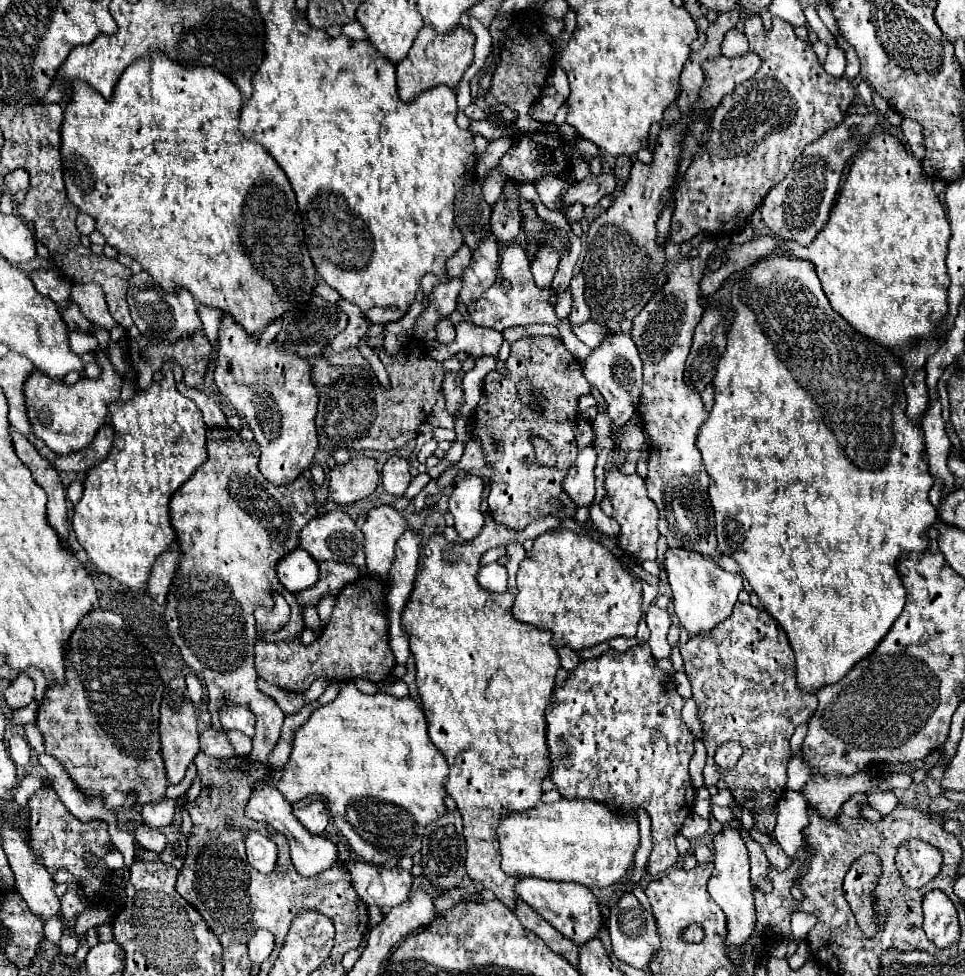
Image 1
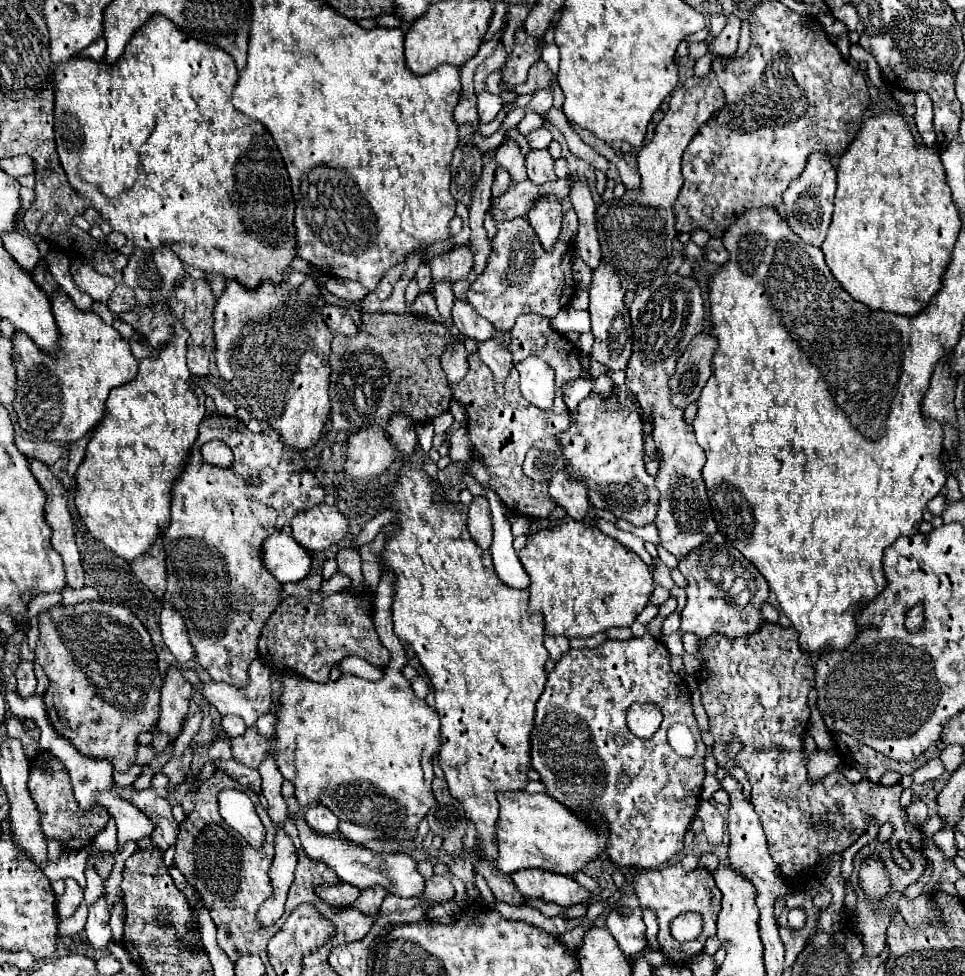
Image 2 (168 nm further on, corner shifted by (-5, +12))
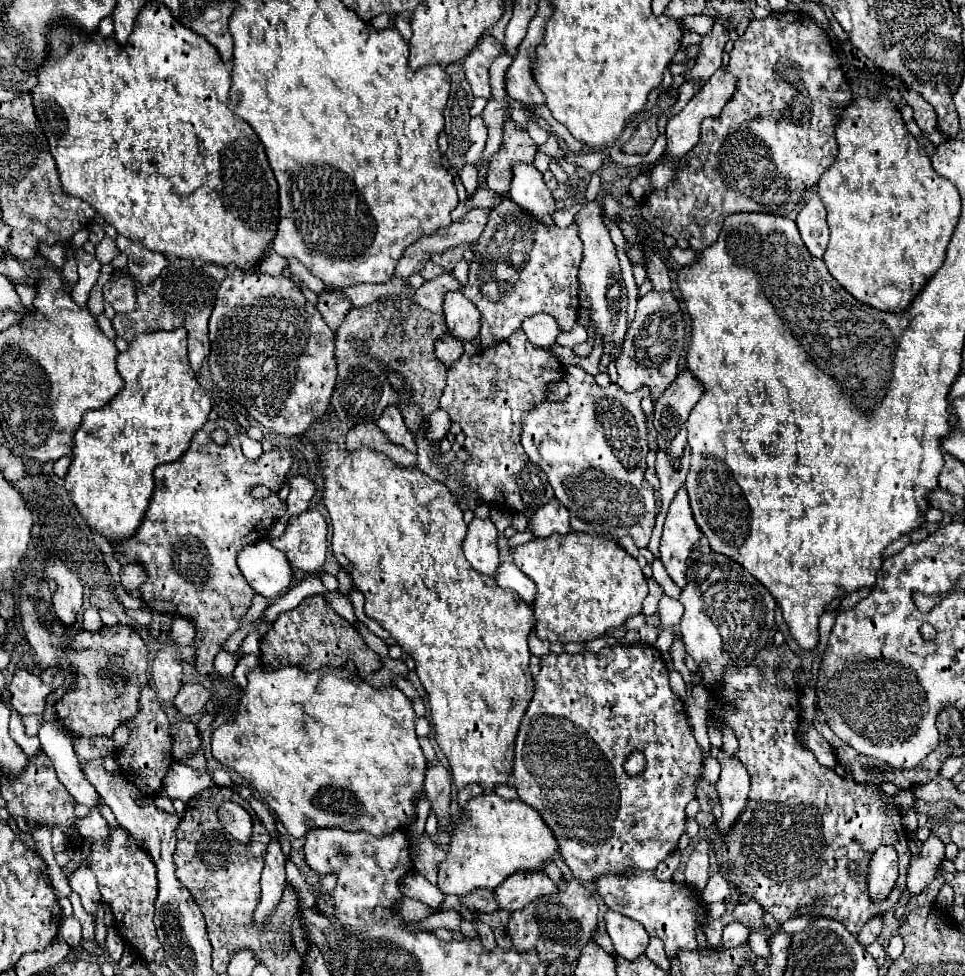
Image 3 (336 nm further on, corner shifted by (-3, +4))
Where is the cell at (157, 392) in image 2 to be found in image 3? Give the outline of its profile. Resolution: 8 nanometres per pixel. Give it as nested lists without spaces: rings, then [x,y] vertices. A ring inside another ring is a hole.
[[[182,327],[174,331],[138,335],[130,343],[130,349],[116,357],[116,365],[126,385],[108,405],[84,413],[82,425],[74,437],[74,459],[64,477],[64,487],[72,495],[72,501],[86,525],[110,543],[120,543],[134,537],[138,525],[144,521],[146,507],[154,493],[154,469],[182,457],[192,441],[192,435],[206,423],[212,409],[210,397],[198,385],[196,373],[188,365],[186,329]]]

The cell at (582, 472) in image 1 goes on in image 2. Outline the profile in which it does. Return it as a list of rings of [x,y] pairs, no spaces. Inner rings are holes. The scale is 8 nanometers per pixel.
[[[564,469],[552,477],[548,495],[554,499],[554,503],[558,507],[566,509],[566,513],[574,521],[584,519],[584,515],[588,511],[588,493],[586,493],[584,485],[580,485],[578,481],[572,481],[568,477],[568,473],[564,473]]]

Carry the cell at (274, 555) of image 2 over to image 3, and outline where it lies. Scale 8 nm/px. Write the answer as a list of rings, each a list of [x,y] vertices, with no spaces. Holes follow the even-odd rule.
[[[266,539],[246,545],[238,553],[238,567],[256,593],[272,599],[286,593],[294,579],[294,569],[286,555],[276,551]]]

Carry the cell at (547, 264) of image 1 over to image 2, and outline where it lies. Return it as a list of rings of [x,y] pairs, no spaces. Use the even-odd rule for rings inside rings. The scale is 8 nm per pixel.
[[[552,195],[536,197],[534,207],[528,211],[526,217],[528,217],[532,229],[536,231],[540,243],[544,245],[544,249],[550,249],[560,235],[560,225],[562,225],[560,201]]]

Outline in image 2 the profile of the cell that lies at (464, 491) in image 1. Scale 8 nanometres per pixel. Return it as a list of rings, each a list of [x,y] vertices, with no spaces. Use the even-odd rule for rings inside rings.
[[[474,497],[474,503],[468,509],[468,531],[472,541],[488,551],[492,545],[492,513],[486,497]]]

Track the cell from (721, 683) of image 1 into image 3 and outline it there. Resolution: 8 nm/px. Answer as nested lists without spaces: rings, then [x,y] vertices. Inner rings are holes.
[[[766,645],[756,653],[750,665],[726,667],[716,687],[712,687],[714,707],[710,709],[710,721],[720,731],[734,731],[740,743],[740,763],[750,773],[751,786],[748,809],[742,813],[730,835],[720,839],[720,833],[710,833],[710,841],[716,845],[718,863],[720,869],[726,871],[726,879],[734,883],[738,891],[754,897],[774,919],[778,919],[778,923],[812,913],[836,919],[856,935],[876,913],[882,915],[892,909],[906,889],[906,869],[912,859],[908,831],[902,825],[902,815],[894,797],[886,795],[878,785],[862,785],[852,777],[842,779],[838,773],[820,767],[816,757],[800,745],[796,735],[800,727],[800,671],[800,657],[788,645]],[[880,845],[892,845],[898,851],[900,875],[884,901],[872,901],[868,893],[868,867]],[[850,861],[858,863],[856,875],[848,873]]]

